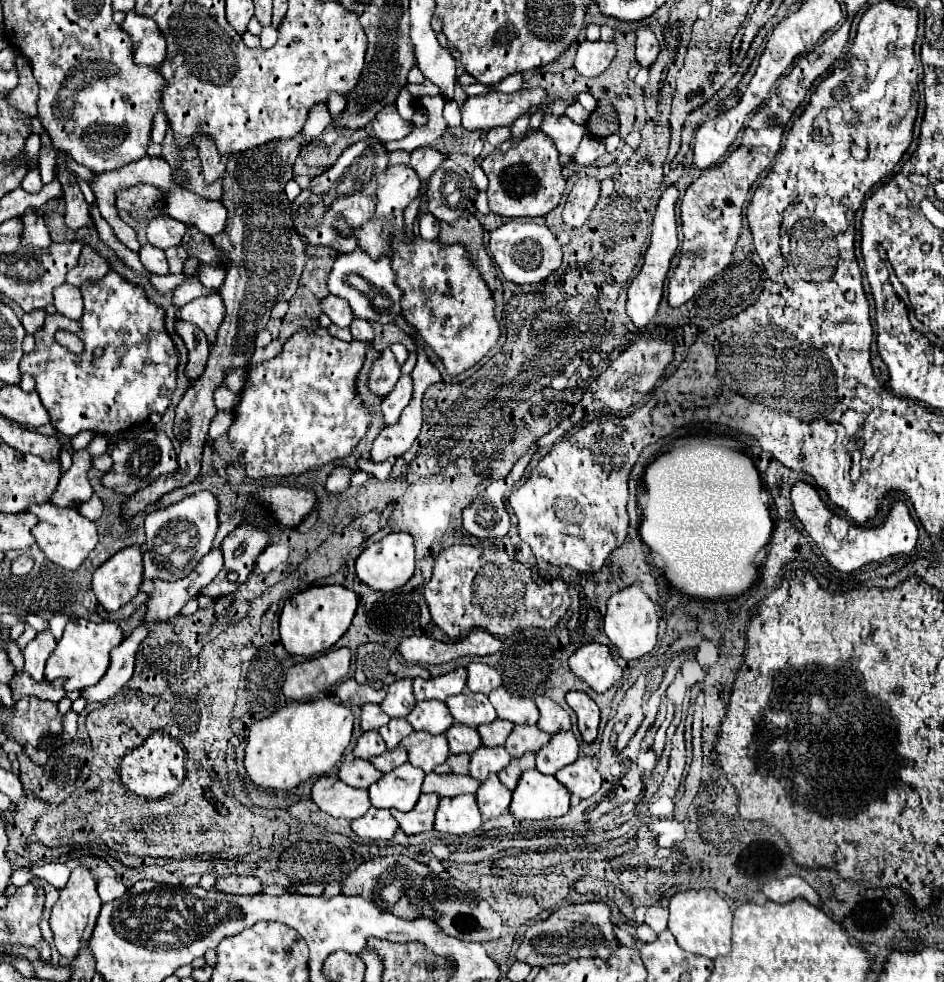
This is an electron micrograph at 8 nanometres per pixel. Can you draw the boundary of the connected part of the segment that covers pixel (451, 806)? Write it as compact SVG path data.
M472 794L440 798L434 818L434 830L446 834L468 834L480 828L482 816Z

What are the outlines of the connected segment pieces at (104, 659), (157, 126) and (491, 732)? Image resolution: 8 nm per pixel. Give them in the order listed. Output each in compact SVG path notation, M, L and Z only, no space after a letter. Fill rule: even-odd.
M78 618L76 622L68 622L64 634L50 654L46 662L46 680L52 682L56 678L66 678L66 690L82 690L94 686L108 670L110 664L110 650L124 640L122 628L116 622L90 622L86 618Z
M162 112L156 114L154 118L154 128L152 128L152 142L156 144L162 144L164 142L164 136L166 136L166 130L168 130L168 122L166 122L166 116Z
M496 718L492 724L478 726L478 734L480 734L484 746L500 746L500 744L506 742L506 738L512 732L512 728L514 728L512 722Z

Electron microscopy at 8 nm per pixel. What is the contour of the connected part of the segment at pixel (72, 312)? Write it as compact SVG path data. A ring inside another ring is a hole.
M62 284L54 290L54 306L62 316L66 316L70 320L78 320L84 314L80 290L76 290L74 286L68 286L68 284Z

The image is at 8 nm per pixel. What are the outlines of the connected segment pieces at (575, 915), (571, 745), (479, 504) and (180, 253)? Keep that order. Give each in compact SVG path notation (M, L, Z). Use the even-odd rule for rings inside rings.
M604 902L568 904L558 908L548 920L530 926L524 940L516 952L516 958L530 966L548 966L558 962L570 962L578 958L604 958L608 960L618 948L618 938L614 934L612 910Z
M558 732L550 738L546 746L542 746L536 754L536 768L544 774L556 774L564 766L572 764L578 758L578 740L568 732Z
M508 474L502 480L492 482L476 500L462 510L462 526L478 540L502 538L510 530L510 516L506 512L506 496L520 480L518 474Z
M174 246L170 250L166 250L166 258L168 258L168 266L170 266L170 274L182 274L182 266L186 260L186 250L182 246Z

